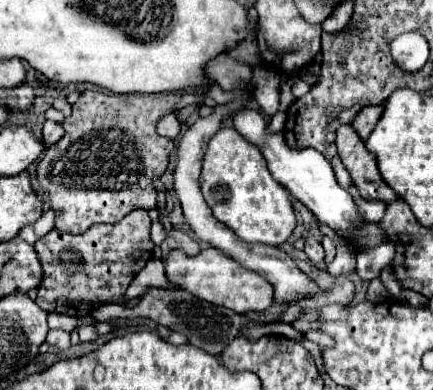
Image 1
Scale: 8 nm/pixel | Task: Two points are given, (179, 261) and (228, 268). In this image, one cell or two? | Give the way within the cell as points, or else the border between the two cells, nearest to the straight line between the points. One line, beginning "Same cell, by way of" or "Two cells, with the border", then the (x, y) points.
Same cell, by way of (204, 269)

